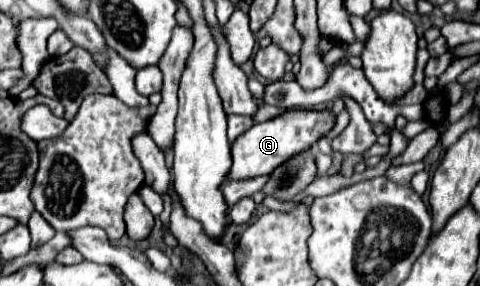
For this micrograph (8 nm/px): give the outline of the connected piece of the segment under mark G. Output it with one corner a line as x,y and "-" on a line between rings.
286,110
280,116
254,124
248,132
244,132
234,144
232,144
232,170
228,178
254,178
272,174
274,168
282,166
288,158
294,158
296,154
302,154
310,150
320,138
328,136
328,132
334,128
336,116
332,110

